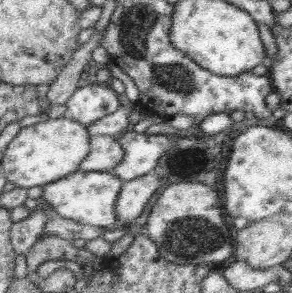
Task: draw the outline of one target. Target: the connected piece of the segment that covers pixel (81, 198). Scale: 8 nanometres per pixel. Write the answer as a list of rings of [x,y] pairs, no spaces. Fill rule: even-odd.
[[[76,171],[63,179],[43,185],[41,198],[62,218],[75,220],[90,226],[112,226],[117,220],[115,202],[117,201],[123,180],[109,171]]]

